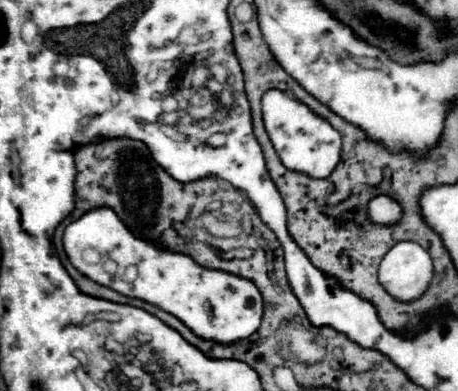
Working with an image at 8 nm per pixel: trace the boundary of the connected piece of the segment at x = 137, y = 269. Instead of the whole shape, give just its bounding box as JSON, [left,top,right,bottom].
[63,210,263,344]

